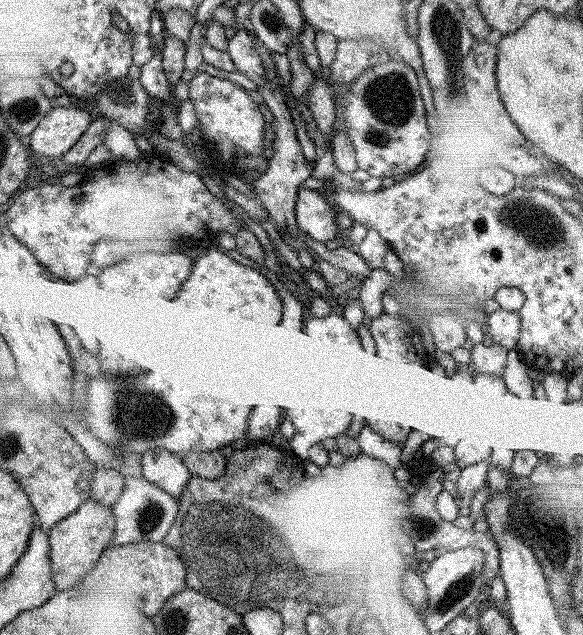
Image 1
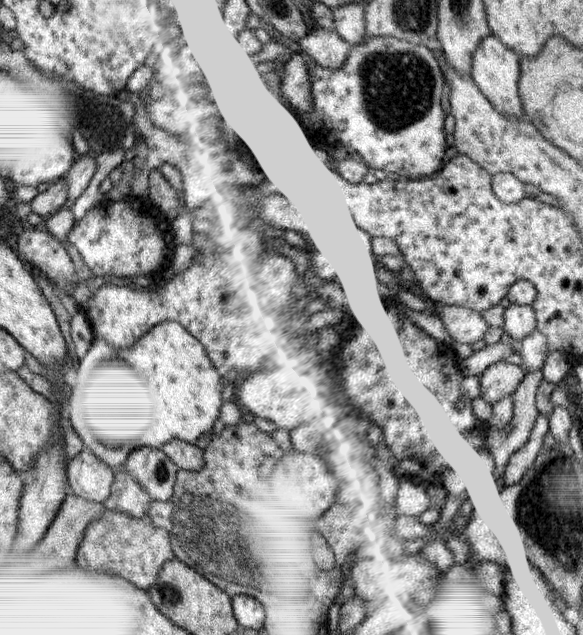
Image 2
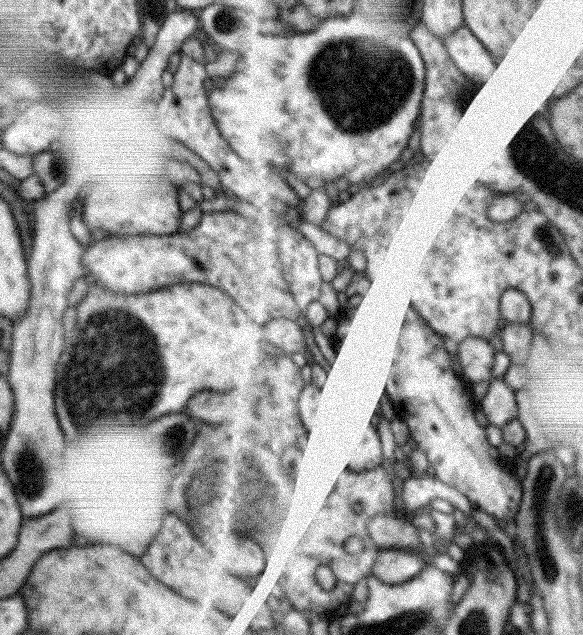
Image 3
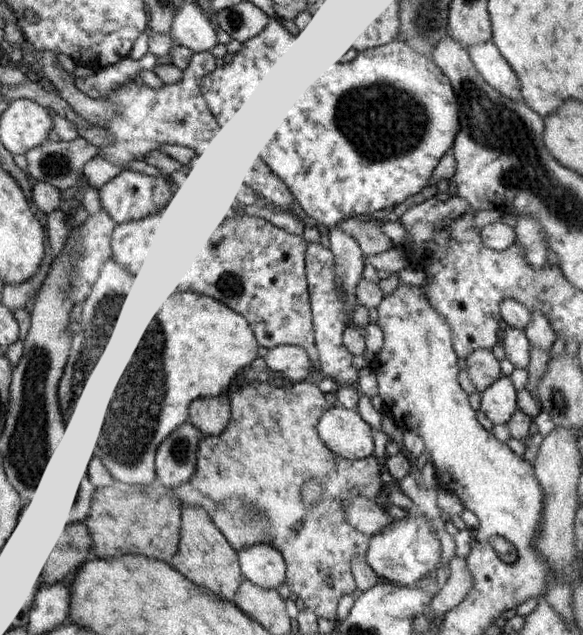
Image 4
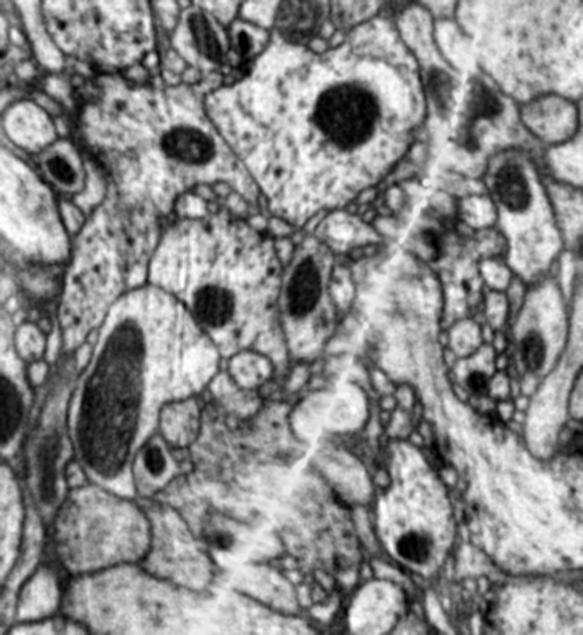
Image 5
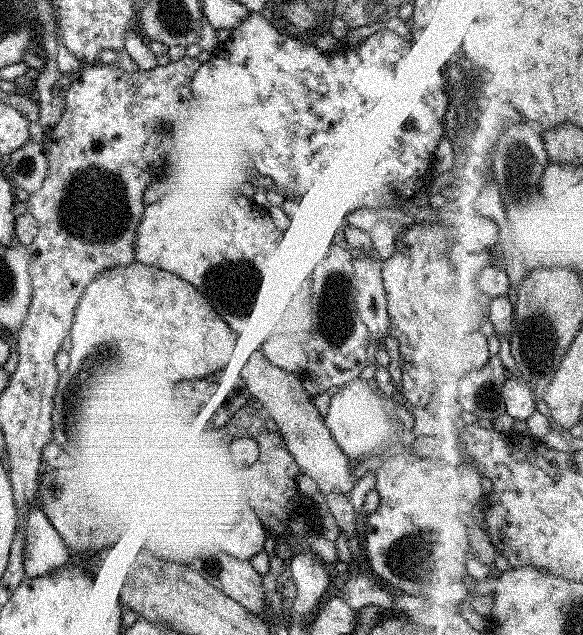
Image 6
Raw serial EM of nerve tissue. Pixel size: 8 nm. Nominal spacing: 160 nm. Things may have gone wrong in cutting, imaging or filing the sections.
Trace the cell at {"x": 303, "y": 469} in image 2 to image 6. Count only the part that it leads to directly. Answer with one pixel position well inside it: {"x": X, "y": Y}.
{"x": 357, "y": 418}

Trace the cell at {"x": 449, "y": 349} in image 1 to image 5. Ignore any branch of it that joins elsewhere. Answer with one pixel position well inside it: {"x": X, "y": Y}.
{"x": 465, "y": 338}

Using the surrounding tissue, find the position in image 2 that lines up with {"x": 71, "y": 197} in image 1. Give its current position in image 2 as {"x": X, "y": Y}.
{"x": 63, "y": 237}

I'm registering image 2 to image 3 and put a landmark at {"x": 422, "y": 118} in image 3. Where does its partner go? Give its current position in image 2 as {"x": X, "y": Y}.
{"x": 447, "y": 119}

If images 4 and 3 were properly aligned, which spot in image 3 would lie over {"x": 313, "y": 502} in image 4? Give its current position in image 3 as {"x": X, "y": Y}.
{"x": 292, "y": 473}

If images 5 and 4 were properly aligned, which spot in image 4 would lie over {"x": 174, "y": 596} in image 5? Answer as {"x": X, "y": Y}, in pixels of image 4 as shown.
{"x": 201, "y": 590}

